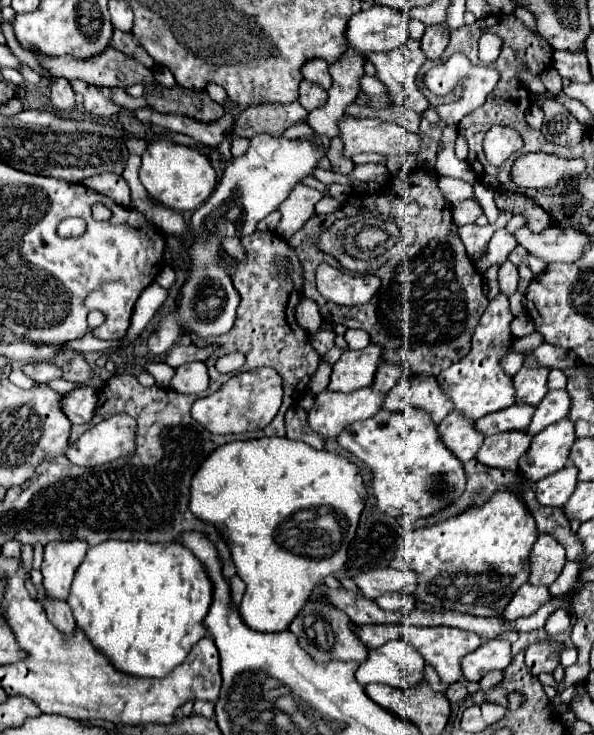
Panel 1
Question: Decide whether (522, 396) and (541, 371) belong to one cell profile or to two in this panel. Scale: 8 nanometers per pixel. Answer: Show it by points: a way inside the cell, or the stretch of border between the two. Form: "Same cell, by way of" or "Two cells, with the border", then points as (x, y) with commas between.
Same cell, by way of (541, 381)

